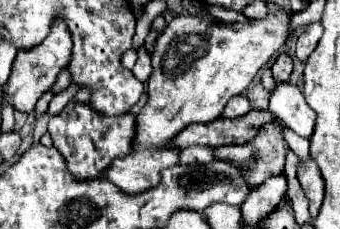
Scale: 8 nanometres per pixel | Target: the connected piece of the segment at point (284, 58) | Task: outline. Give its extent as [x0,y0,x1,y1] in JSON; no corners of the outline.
[273,53,293,81]

